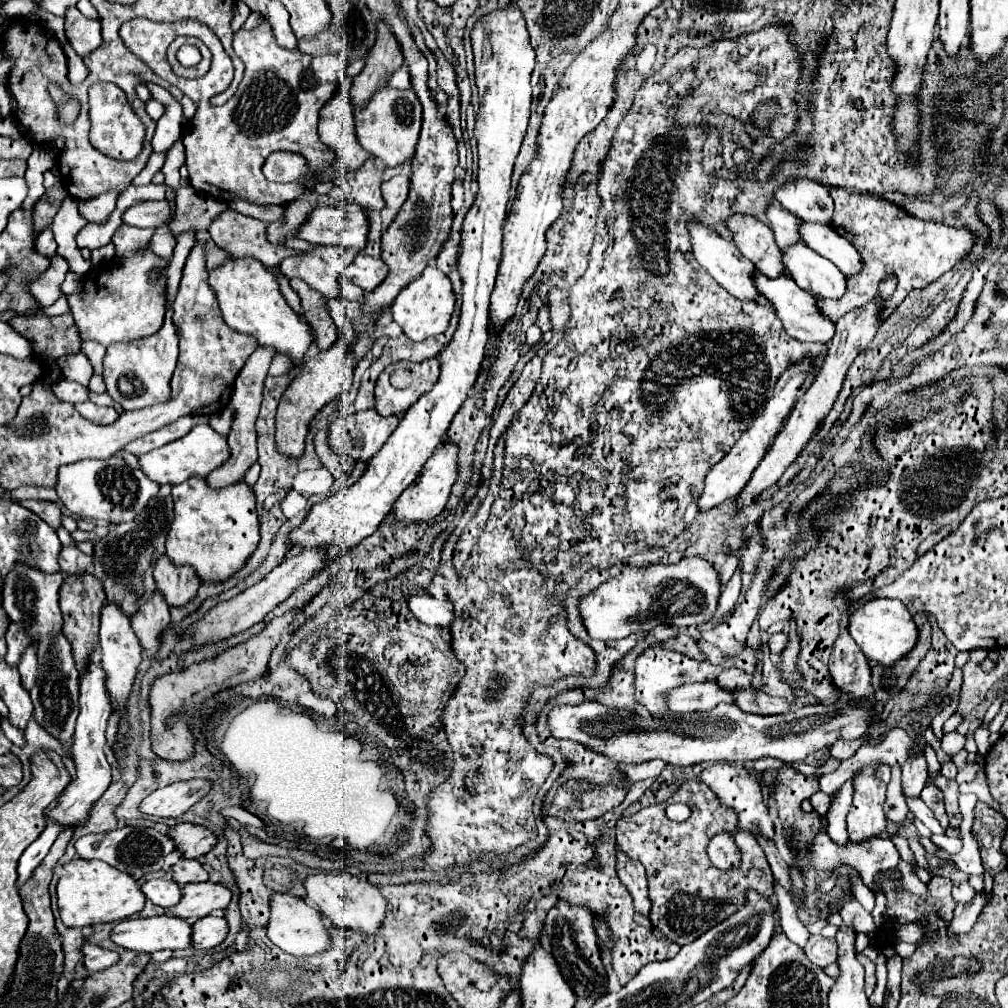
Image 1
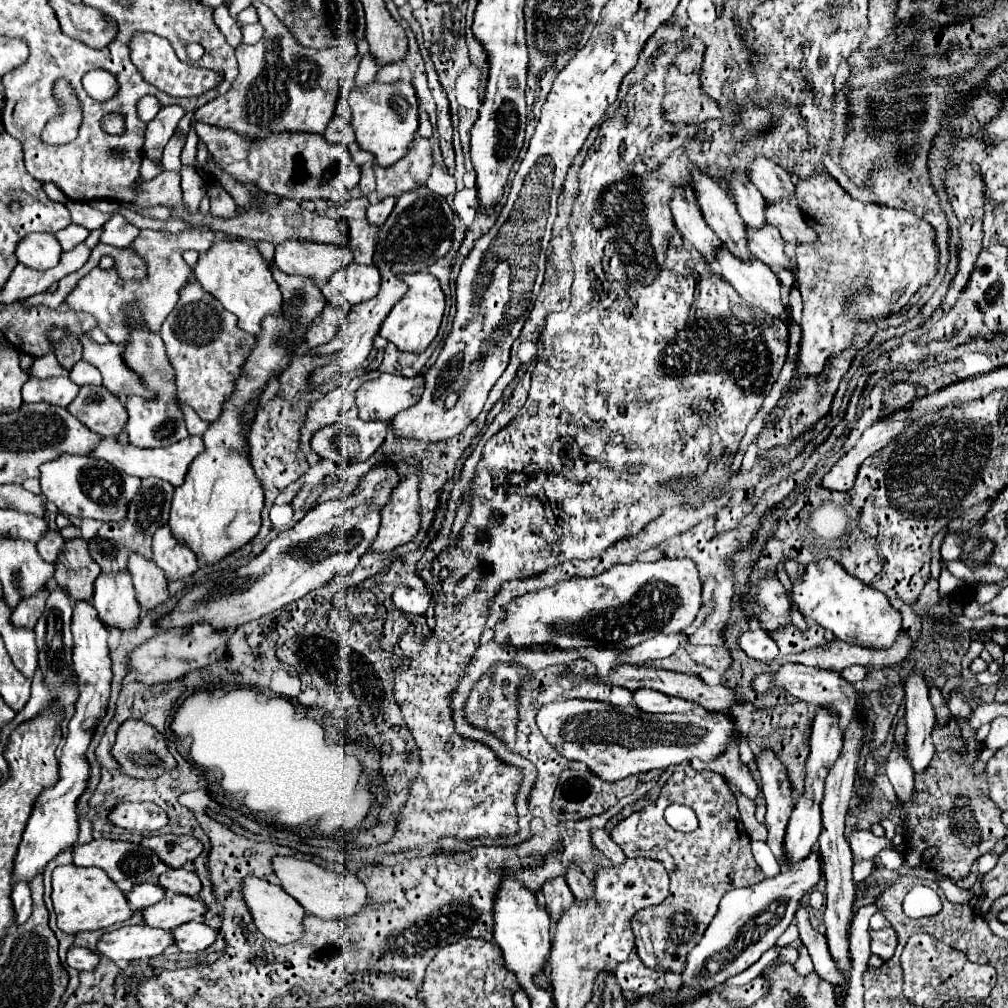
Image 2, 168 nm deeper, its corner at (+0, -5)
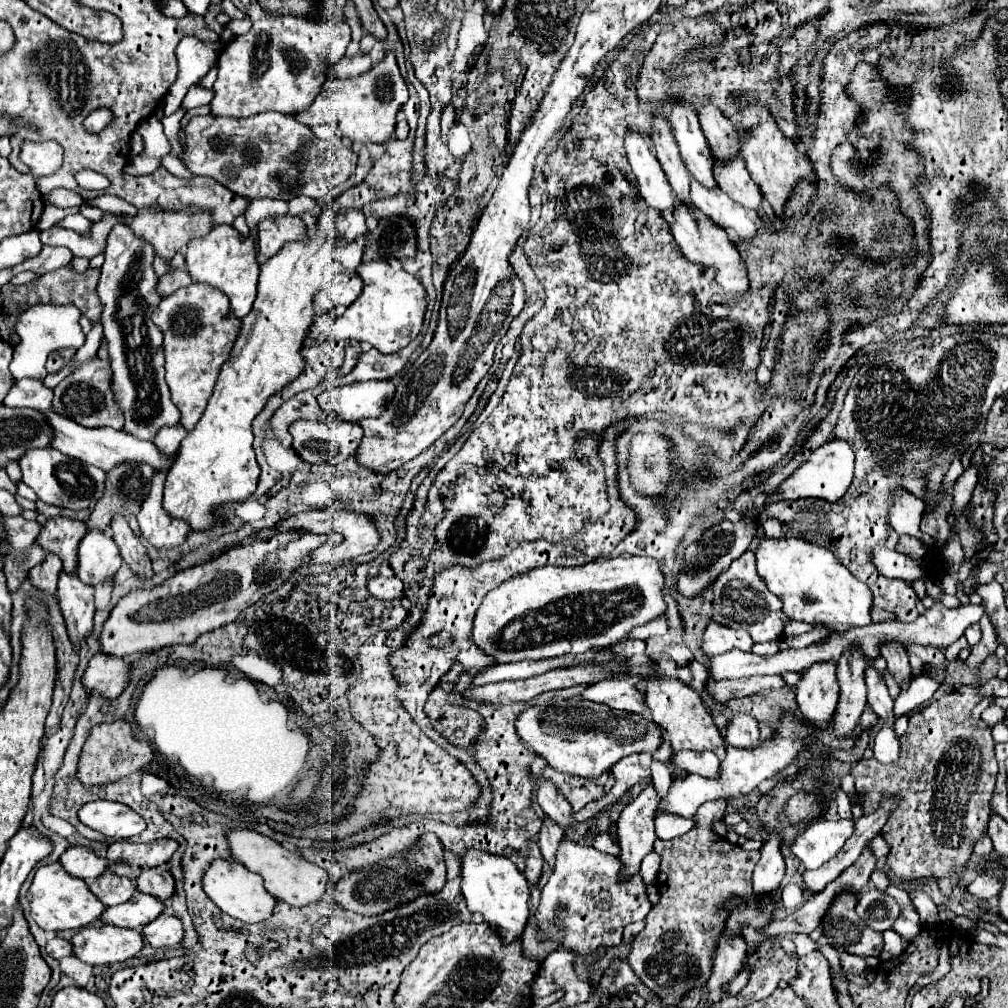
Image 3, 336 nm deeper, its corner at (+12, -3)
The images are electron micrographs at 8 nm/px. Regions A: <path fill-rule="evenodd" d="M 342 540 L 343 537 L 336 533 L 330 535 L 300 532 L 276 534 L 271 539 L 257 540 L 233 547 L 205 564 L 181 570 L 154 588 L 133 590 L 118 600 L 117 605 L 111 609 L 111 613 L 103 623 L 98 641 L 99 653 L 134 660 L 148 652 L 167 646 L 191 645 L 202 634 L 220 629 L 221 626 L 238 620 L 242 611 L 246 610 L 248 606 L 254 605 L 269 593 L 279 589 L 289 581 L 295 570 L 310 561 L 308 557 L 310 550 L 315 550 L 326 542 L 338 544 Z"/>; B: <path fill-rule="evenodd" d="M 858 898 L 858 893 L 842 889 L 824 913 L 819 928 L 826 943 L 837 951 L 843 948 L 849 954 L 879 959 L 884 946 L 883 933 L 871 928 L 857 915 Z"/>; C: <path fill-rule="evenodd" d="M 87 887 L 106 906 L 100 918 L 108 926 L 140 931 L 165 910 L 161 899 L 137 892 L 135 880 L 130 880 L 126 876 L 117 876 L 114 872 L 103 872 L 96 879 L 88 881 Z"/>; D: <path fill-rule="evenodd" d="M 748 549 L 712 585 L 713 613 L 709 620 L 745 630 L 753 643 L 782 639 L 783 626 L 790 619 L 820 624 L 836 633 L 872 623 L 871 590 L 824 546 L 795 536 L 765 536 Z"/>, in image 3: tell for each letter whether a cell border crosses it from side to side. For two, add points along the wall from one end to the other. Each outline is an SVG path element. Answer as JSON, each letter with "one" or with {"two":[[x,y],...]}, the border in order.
{"A":"one","B":"one","C":{"two":[[137,892],[126,901],[106,907]]},"D":{"two":[[753,547],[755,571],[766,587],[781,602],[781,609],[789,619]]}}

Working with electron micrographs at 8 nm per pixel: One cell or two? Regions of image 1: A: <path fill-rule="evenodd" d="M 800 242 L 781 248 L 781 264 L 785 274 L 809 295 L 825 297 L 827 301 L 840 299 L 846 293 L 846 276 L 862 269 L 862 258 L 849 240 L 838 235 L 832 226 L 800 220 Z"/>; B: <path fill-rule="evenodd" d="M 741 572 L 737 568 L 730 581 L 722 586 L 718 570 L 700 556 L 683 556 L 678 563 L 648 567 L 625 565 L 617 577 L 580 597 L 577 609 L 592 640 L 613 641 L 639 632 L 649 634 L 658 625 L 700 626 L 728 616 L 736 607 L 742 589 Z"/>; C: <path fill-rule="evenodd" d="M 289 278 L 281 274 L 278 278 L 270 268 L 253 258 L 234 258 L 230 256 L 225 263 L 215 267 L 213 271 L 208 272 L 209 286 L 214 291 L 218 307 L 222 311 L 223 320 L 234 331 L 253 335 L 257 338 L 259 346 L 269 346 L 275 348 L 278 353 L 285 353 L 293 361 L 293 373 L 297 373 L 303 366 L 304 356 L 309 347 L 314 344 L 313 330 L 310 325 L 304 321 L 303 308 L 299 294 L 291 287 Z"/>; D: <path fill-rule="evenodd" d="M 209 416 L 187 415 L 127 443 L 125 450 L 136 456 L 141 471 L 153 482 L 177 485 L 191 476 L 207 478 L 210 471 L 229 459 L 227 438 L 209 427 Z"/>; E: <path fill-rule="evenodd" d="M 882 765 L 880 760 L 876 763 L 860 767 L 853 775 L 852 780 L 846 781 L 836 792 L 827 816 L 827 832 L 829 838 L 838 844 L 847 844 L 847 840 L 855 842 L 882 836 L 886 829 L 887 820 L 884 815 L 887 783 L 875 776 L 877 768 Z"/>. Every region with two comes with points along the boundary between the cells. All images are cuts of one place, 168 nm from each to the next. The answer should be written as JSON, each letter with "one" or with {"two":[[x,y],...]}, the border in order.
{"A":{"two":[[800,242],[828,259],[845,276]]},"B":{"two":[[722,586],[714,613],[708,621]]},"C":{"two":[[278,278],[277,282],[280,293],[303,319]]},"D":{"two":[[207,424],[199,423],[187,434],[136,456]]},"E":{"two":[[852,780],[851,801],[845,817],[845,826],[849,839]]}}

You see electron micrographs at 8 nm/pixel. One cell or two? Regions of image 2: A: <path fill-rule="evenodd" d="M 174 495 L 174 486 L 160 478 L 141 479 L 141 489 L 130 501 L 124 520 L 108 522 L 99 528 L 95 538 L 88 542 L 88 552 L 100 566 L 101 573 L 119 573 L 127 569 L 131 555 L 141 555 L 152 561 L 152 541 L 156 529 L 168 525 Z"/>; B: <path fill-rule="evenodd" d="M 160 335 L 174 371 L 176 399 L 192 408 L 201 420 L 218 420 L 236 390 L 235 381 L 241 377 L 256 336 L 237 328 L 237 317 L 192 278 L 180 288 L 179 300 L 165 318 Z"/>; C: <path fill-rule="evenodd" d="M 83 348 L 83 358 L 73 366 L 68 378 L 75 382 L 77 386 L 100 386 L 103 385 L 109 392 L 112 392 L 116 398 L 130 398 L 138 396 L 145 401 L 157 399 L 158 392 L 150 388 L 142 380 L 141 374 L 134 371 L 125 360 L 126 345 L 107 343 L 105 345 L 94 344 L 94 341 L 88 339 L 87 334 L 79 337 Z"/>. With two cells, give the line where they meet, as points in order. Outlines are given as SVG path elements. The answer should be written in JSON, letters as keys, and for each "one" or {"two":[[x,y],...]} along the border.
{"A":"one","B":"one","C":{"two":[[83,357],[99,372],[102,384]]}}

